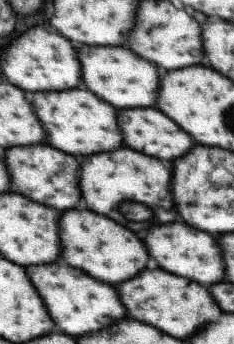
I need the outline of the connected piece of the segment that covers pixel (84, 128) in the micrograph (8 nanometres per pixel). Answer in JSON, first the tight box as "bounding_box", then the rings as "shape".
{"bounding_box":[30,91,122,155],"shape":[[[42,91],[32,93],[30,103],[34,107],[34,113],[38,121],[42,123],[42,129],[46,131],[46,143],[54,149],[60,149],[64,153],[74,155],[90,155],[100,151],[112,151],[122,145],[118,127],[116,127],[116,109],[108,103],[94,97],[90,91]]]}

